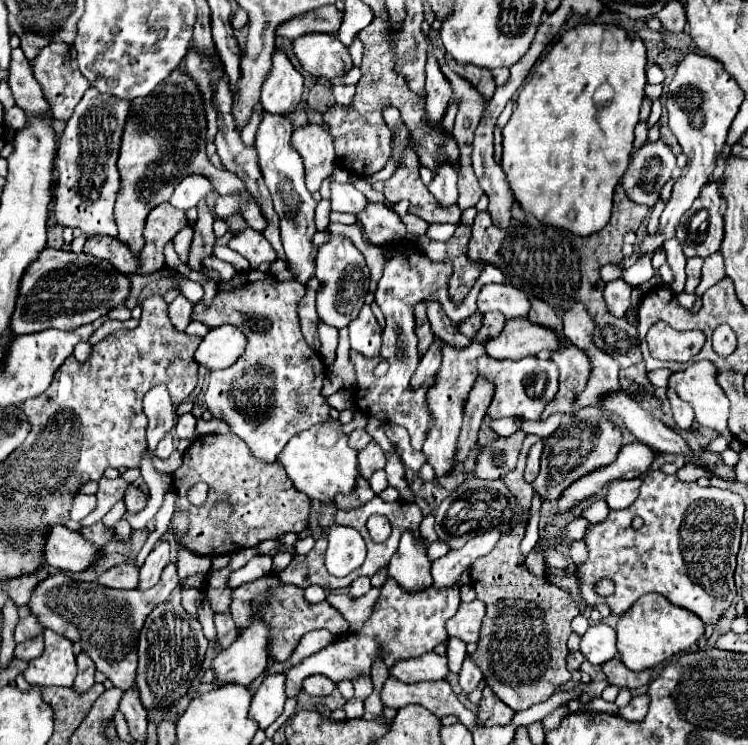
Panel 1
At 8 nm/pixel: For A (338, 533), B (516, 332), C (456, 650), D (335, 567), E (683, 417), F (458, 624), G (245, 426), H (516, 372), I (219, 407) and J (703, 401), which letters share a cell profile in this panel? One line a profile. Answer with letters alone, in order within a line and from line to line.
A D
B
C
E
F
G I
H
J

